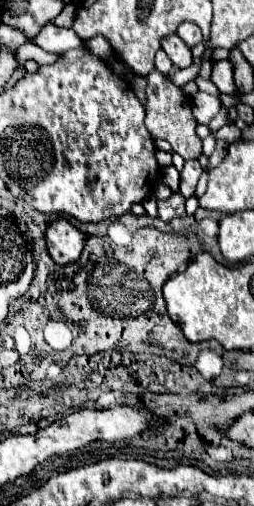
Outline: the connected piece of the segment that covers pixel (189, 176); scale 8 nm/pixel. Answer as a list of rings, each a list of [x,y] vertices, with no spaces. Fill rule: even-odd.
[[[192,159],[192,161],[186,161],[184,169],[180,171],[180,195],[184,197],[192,197],[194,195],[194,189],[196,189],[196,183],[198,183],[198,177],[202,175],[202,167],[198,163],[198,159]]]

